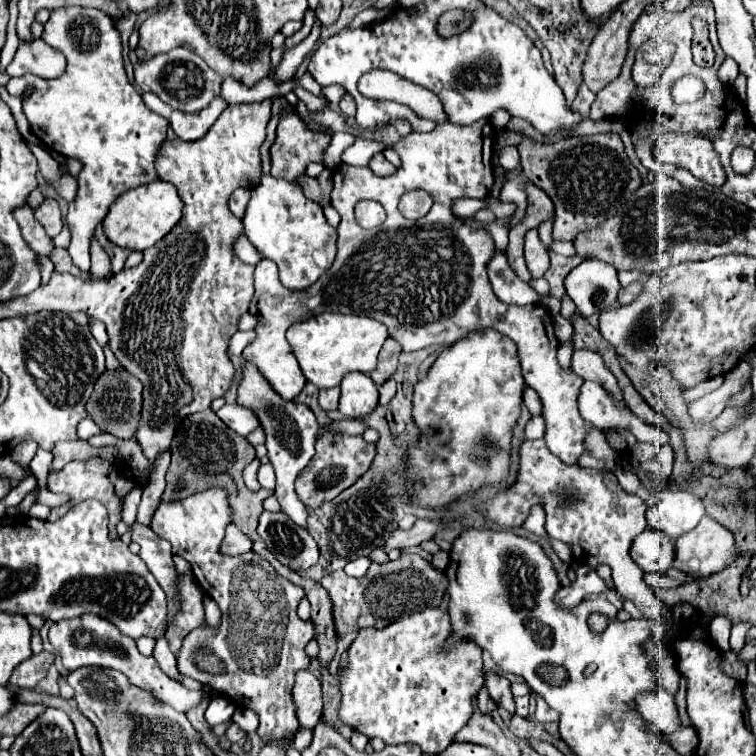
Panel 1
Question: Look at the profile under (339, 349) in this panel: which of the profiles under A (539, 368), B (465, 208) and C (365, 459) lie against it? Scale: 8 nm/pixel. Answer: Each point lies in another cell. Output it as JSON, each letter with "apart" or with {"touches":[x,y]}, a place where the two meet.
{"A":{"touches":[316,315]},"B":"apart","C":"apart"}

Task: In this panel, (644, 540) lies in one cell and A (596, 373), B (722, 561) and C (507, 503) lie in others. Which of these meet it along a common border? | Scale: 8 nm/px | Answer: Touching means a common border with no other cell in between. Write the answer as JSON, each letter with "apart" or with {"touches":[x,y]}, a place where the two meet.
{"A":"apart","B":{"touches":[674,553]},"C":{"touches":[630,553]}}

